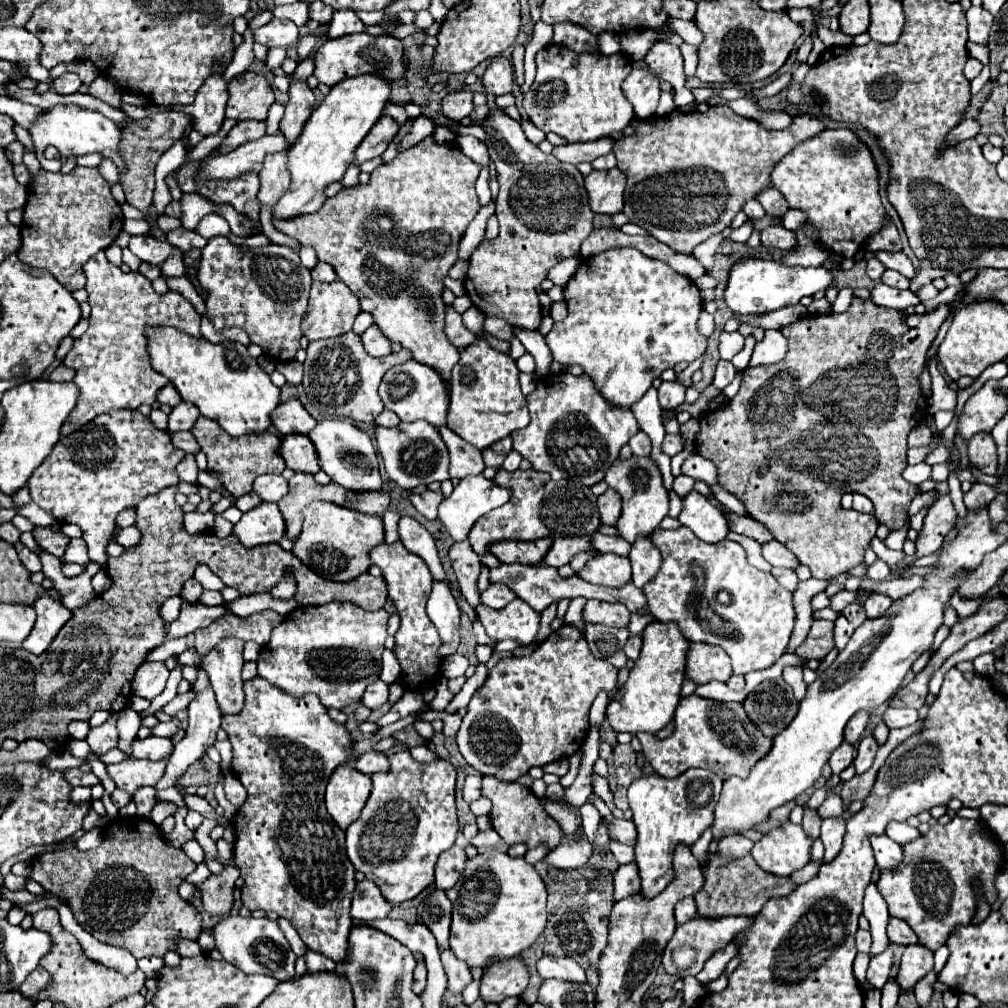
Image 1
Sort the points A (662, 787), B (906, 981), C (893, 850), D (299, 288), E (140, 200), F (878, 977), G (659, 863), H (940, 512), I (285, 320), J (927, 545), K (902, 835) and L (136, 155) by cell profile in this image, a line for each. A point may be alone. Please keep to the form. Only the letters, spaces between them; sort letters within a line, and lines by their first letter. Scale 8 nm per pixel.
A G
B
C
D I
E L
F
H J
K

